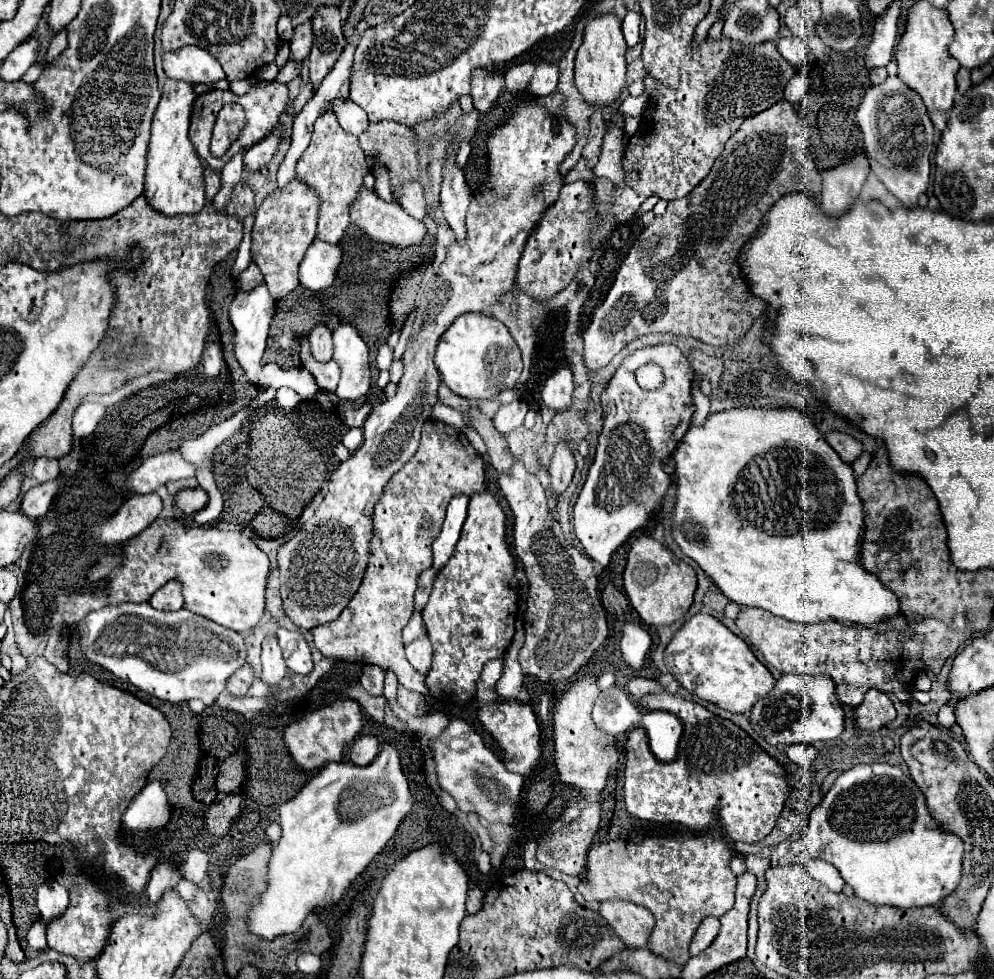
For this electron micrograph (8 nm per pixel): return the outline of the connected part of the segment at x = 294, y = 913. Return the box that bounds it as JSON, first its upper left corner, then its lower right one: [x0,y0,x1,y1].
[246,745,414,941]

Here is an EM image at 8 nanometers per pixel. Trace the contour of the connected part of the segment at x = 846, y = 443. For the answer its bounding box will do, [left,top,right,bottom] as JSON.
[826,431,862,465]

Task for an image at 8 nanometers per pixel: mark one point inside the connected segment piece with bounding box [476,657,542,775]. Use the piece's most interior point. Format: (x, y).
(514, 726)

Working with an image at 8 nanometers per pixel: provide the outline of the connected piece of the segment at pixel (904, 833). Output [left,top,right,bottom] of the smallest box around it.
[802,763,962,907]

